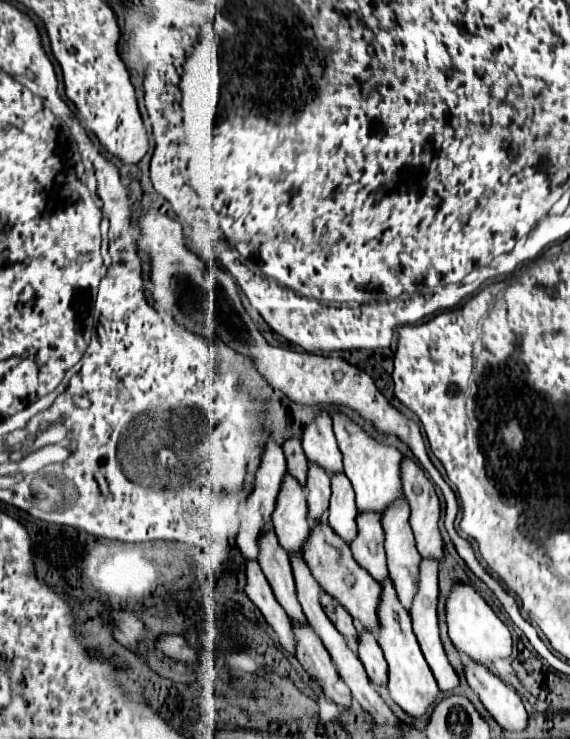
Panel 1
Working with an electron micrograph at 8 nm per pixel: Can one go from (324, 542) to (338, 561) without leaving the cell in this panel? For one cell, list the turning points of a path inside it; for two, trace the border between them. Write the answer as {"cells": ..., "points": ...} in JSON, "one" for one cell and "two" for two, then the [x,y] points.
{"cells":"one","points":[[331,553]]}

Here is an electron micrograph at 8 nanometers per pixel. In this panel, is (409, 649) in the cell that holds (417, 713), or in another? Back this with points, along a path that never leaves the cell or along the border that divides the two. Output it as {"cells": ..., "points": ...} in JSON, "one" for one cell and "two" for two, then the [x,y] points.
{"cells":"one","points":[[413,681]]}

